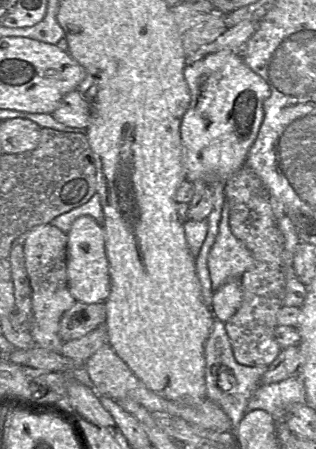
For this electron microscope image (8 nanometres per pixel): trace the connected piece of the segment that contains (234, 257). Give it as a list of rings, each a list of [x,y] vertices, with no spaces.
[[[225,200],[218,234],[208,255],[207,264],[213,291],[231,280],[240,280],[255,262],[250,250],[232,233],[229,211],[229,203]]]

